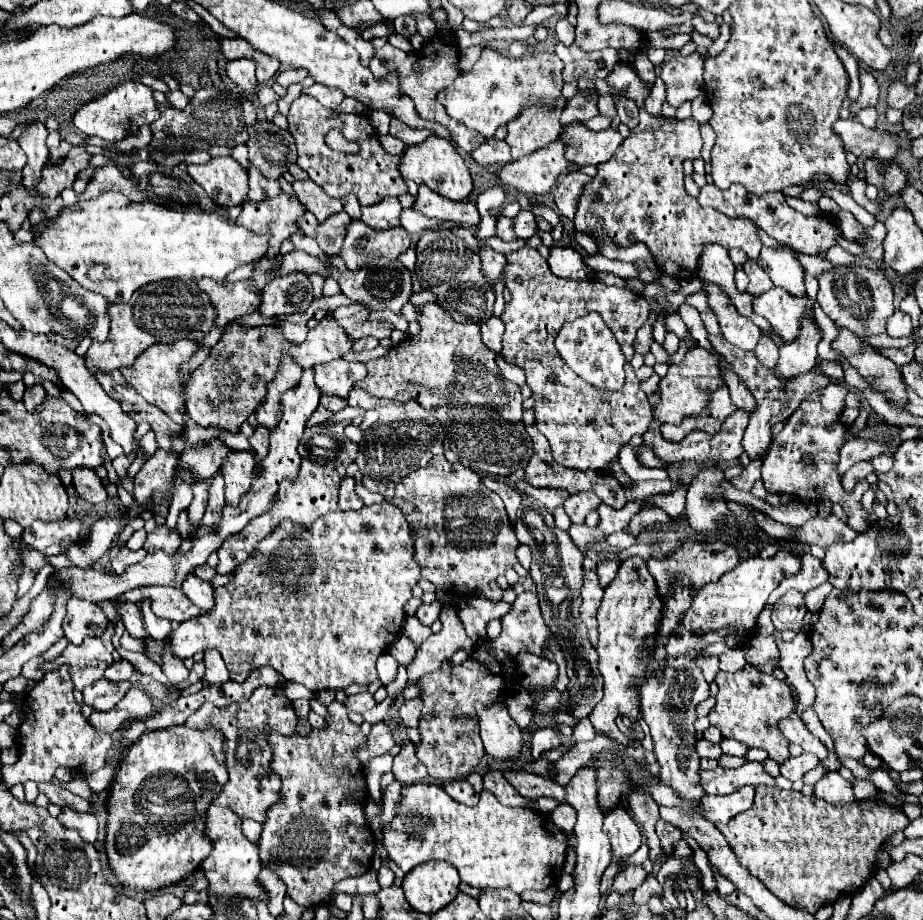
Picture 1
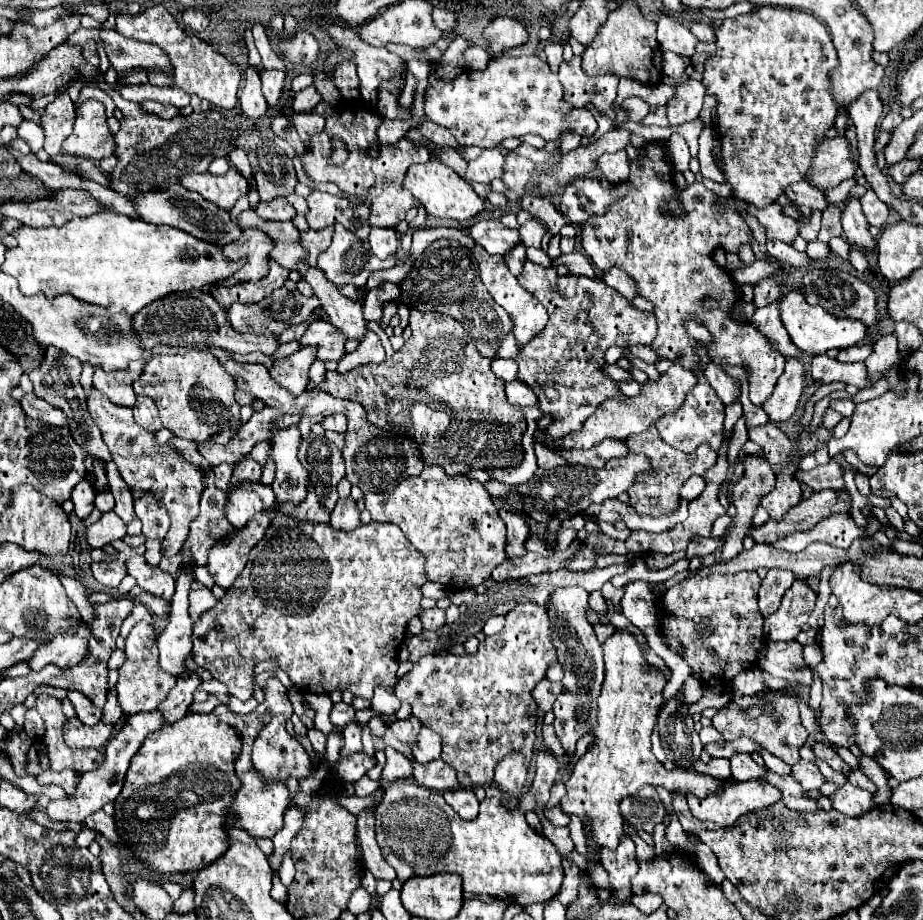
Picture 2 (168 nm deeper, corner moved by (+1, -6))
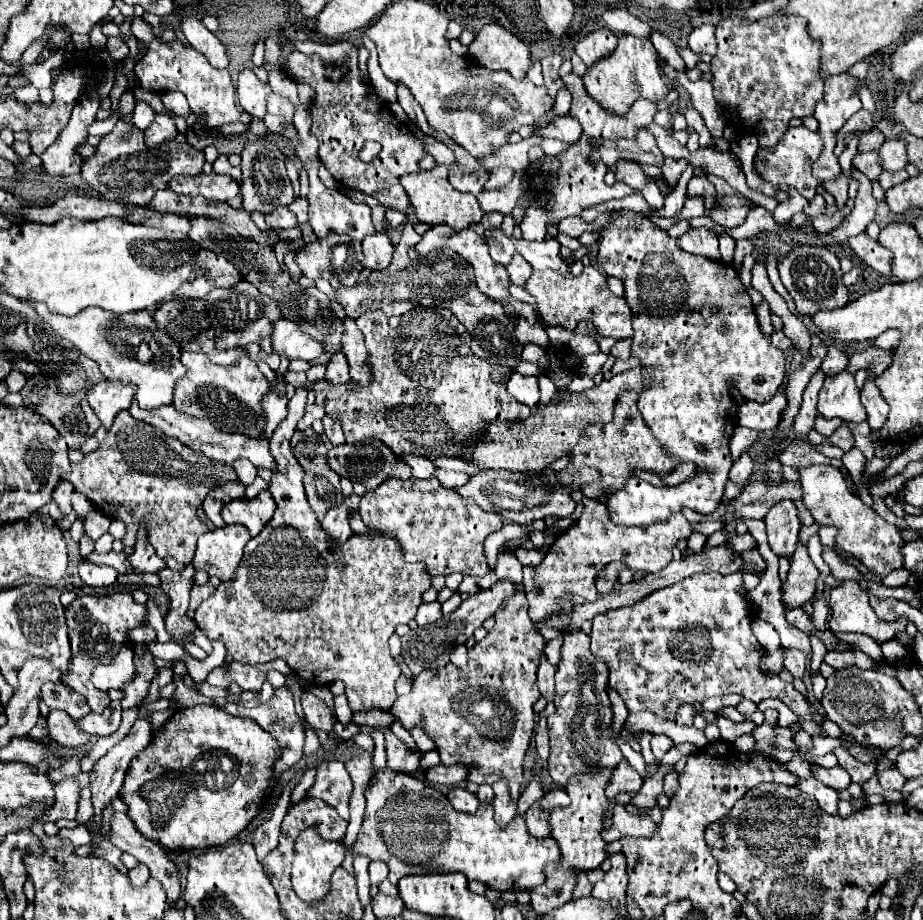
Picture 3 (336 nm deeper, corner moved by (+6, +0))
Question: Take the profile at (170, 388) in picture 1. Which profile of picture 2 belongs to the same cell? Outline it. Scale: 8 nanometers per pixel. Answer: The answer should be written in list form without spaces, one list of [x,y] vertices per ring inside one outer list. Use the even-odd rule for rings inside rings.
[[[191,350],[177,356],[153,356],[135,382],[135,392],[155,400],[165,428],[177,438],[203,442],[209,434],[239,426],[239,404],[235,400],[235,378],[207,350]]]

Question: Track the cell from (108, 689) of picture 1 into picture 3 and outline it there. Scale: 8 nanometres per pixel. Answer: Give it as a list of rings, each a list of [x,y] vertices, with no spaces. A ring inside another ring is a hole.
[[[46,682],[42,686],[42,700],[50,708],[60,708],[60,710],[68,712],[74,720],[82,720],[90,712],[90,706],[86,704],[86,700],[62,682]]]

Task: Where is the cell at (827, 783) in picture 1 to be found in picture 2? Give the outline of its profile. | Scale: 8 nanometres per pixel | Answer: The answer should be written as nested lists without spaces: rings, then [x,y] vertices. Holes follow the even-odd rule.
[[[845,784],[841,786],[835,794],[829,796],[833,800],[833,808],[843,812],[845,816],[853,816],[853,818],[859,818],[861,814],[867,814],[875,802],[873,802],[873,796],[863,790],[863,788],[857,788],[853,784]]]

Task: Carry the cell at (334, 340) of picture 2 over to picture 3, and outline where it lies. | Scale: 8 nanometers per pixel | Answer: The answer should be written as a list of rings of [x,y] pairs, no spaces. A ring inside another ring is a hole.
[[[280,318],[274,322],[272,346],[274,346],[276,354],[286,354],[290,360],[294,360],[294,358],[314,360],[320,354],[324,354],[322,342],[300,332],[300,328],[286,318]]]

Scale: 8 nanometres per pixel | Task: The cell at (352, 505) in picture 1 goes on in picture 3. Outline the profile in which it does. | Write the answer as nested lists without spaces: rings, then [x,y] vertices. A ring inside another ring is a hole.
[[[340,504],[340,506],[330,508],[322,520],[322,526],[326,528],[326,532],[332,540],[336,540],[336,542],[348,540],[352,536],[352,528],[348,524],[348,506]]]

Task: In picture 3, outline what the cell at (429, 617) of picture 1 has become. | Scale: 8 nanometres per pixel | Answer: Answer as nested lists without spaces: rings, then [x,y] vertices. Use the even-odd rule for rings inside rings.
[[[430,602],[430,604],[420,604],[418,612],[416,612],[416,622],[418,626],[426,626],[432,624],[436,620],[442,618],[442,608],[440,602]]]

